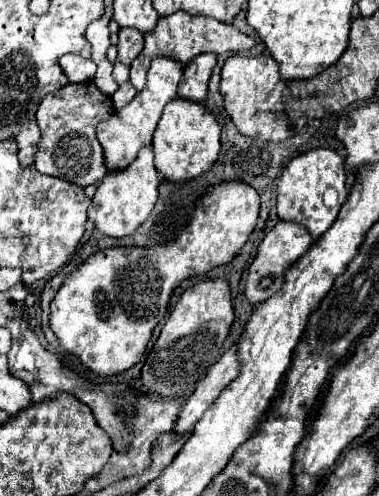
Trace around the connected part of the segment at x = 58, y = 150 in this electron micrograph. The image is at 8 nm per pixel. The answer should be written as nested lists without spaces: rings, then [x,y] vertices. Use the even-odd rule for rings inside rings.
[[[92,81],[86,83],[68,83],[66,87],[48,93],[36,113],[42,139],[36,153],[36,169],[44,175],[70,181],[78,187],[94,185],[102,181],[108,173],[104,165],[102,147],[96,139],[96,125],[110,119],[114,113],[112,99],[98,91]]]

